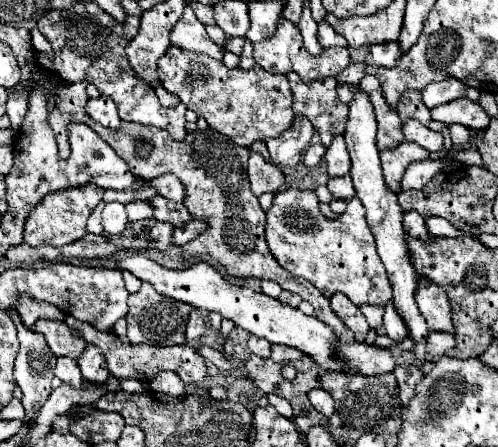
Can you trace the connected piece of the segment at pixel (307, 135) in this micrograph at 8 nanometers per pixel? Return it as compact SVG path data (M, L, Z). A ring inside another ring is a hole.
M296 116L296 124L278 138L268 140L268 150L272 162L278 166L296 166L302 160L302 154L310 146L314 126L306 116Z

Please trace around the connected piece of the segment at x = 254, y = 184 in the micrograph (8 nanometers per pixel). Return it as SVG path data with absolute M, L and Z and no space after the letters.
M250 152L248 178L250 178L250 188L252 188L254 196L260 196L264 192L274 194L284 184L284 174L280 172L280 168L266 162L262 158L262 154L258 154L258 152Z

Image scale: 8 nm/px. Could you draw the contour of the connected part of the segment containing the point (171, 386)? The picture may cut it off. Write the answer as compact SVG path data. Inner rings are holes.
M168 370L156 374L154 380L150 382L150 388L152 388L154 392L164 392L164 394L168 394L168 396L182 396L182 394L186 394L184 382L182 382L176 374L172 374L172 372L168 372Z

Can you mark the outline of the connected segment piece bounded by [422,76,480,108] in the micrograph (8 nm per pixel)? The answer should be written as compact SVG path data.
M446 78L442 82L432 82L428 84L428 88L422 90L422 100L428 108L452 102L456 98L470 98L470 100L478 100L480 92L476 88L466 86L464 82L460 82L458 78Z

